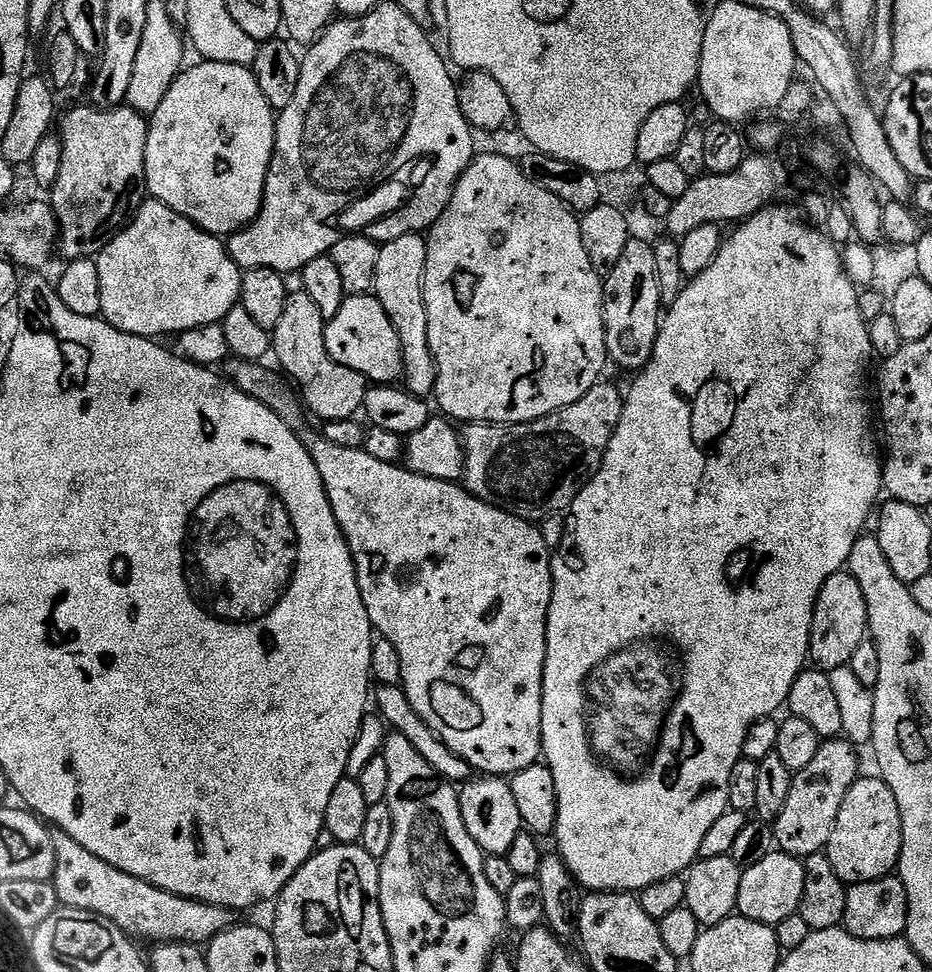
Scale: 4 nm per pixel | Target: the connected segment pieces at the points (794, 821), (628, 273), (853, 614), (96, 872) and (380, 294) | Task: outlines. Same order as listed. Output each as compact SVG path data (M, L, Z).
M825 739L820 745L818 754L814 754L814 758L810 761L810 766L806 766L806 770L793 775L790 798L786 798L786 806L782 806L782 814L778 814L778 818L774 821L775 843L779 851L803 858L827 849L830 834L834 834L834 822L838 822L838 810L842 810L842 801L846 799L850 786L854 786L854 782L862 776L860 756L856 752L859 752L857 745L851 744L846 739Z
M629 239L622 258L604 280L604 329L609 361L620 368L639 370L648 363L660 333L660 276L656 273L656 252L644 240Z
M847 570L835 572L816 599L814 622L810 630L810 646L808 655L811 663L821 672L830 673L836 668L847 668L850 658L854 658L854 650L862 646L868 636L868 607L866 598L862 598L862 586Z
M53 831L52 841L56 851L54 885L59 903L66 908L86 910L90 914L112 920L114 926L122 929L133 941L156 940L152 942L157 945L204 946L218 934L233 927L233 909L204 904L200 900L187 900L185 896L156 888L142 878L134 878L110 866L110 862L102 862L102 858L78 846L78 842L74 842L74 838L65 832Z
M415 231L396 234L389 244L380 244L378 270L374 295L382 302L382 310L394 322L398 330L398 342L402 346L404 359L403 387L416 396L431 397L436 390L436 359L430 350L428 337L428 311L424 297L424 275L426 274L426 254L428 241Z

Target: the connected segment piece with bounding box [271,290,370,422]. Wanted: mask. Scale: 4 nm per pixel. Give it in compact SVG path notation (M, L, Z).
M303 290L293 291L286 302L286 310L282 310L282 319L271 333L272 352L277 360L275 363L298 389L305 409L311 415L313 412L320 422L352 420L355 412L359 413L363 409L370 381L358 374L358 370L350 370L330 358L324 337L325 323L324 316L310 299L310 294Z

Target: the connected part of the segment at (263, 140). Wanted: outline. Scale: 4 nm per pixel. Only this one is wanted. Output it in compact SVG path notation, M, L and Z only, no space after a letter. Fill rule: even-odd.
M204 60L199 63L193 68L188 66L181 71L170 86L170 90L166 90L166 98L162 98L162 106L158 106L158 110L153 112L148 120L148 137L146 138L147 195L153 200L170 206L170 210L182 214L187 220L198 225L201 230L210 233L211 236L227 238L232 233L247 228L260 212L260 207L264 201L266 174L272 161L272 152L276 148L277 113L270 106L270 102L266 102L266 94L262 94L262 89L258 87L256 76L252 73L251 67L242 64L214 62L213 60Z

